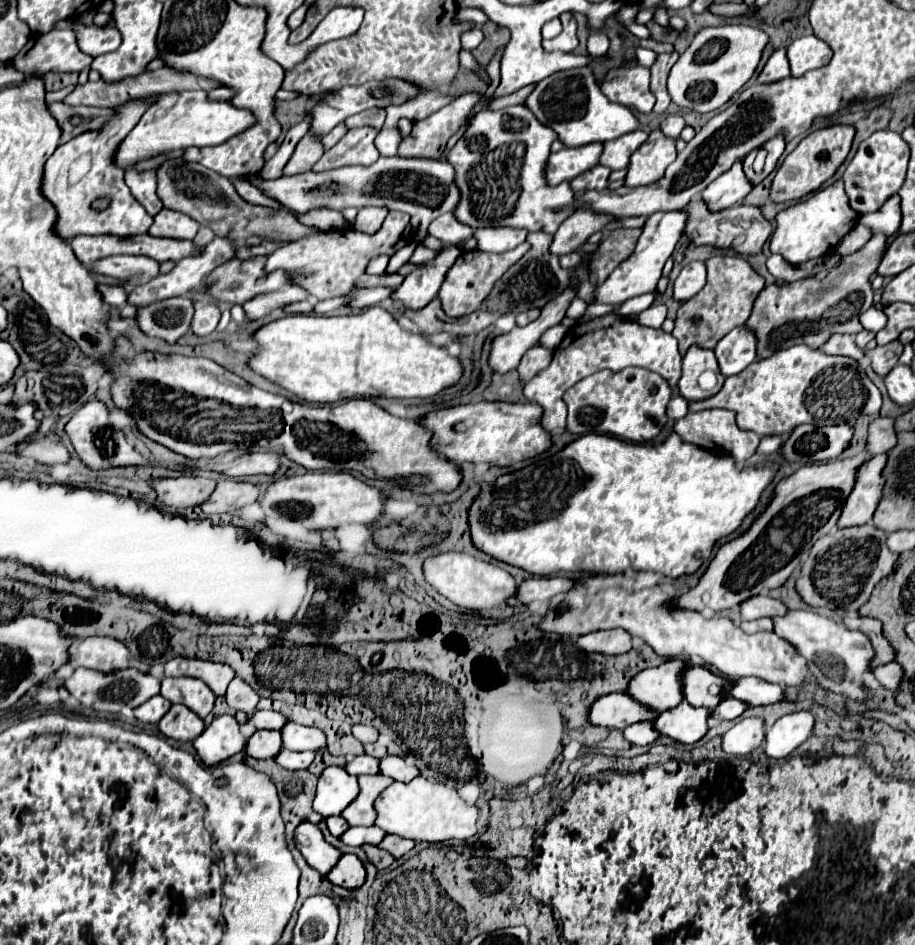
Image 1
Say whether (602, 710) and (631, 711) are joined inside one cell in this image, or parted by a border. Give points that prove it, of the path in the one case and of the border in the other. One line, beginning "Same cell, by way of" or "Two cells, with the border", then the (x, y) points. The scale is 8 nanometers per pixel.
Same cell, by way of (616, 719)

